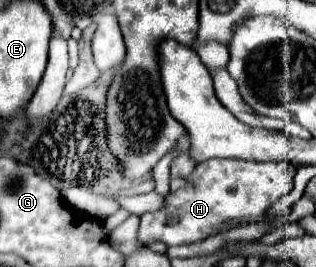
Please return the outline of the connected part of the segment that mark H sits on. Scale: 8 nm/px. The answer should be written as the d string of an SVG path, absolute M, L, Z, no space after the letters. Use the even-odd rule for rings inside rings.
M208 160L208 162L202 162L186 178L192 184L190 188L170 192L168 198L166 198L166 208L140 216L138 240L142 244L148 244L152 240L162 240L166 246L176 246L176 244L188 244L188 242L204 240L210 234L214 234L222 222L232 220L232 218L244 218L246 222L260 222L266 208L272 206L276 200L280 200L282 196L286 196L292 190L294 174L296 174L296 170L288 162L240 162L240 160ZM166 216L176 216L180 222L176 226L168 226Z

